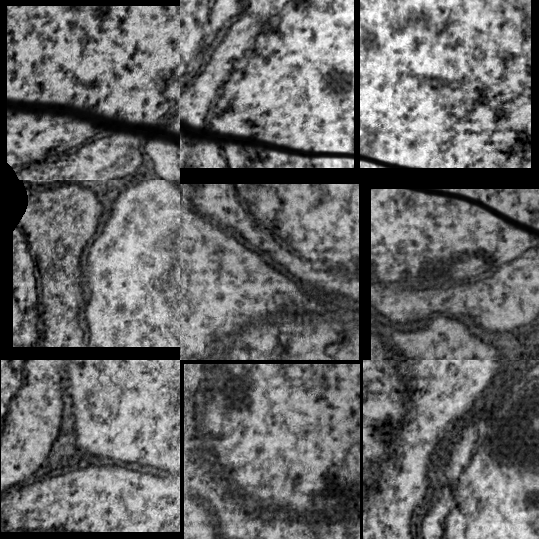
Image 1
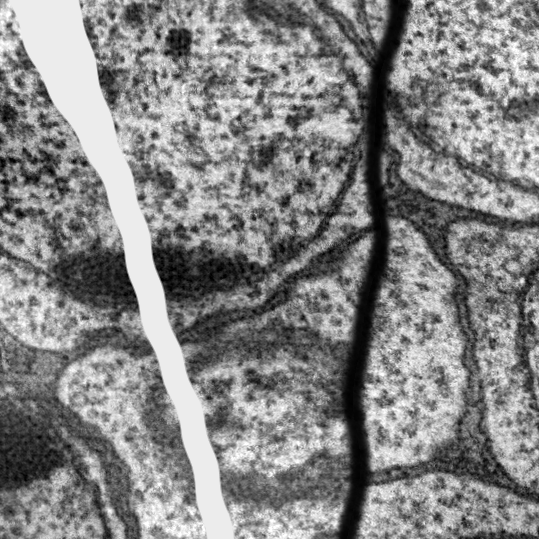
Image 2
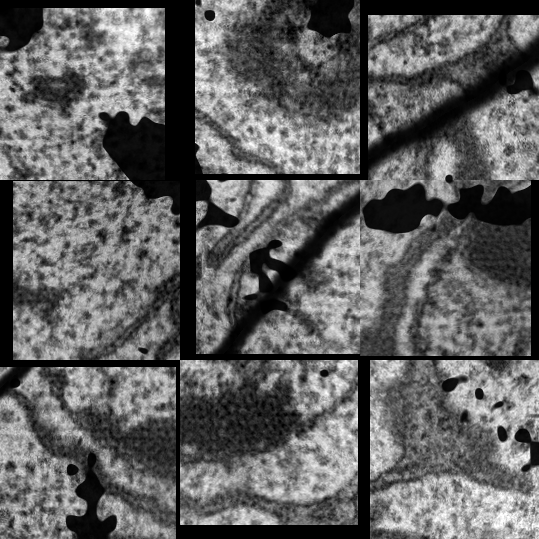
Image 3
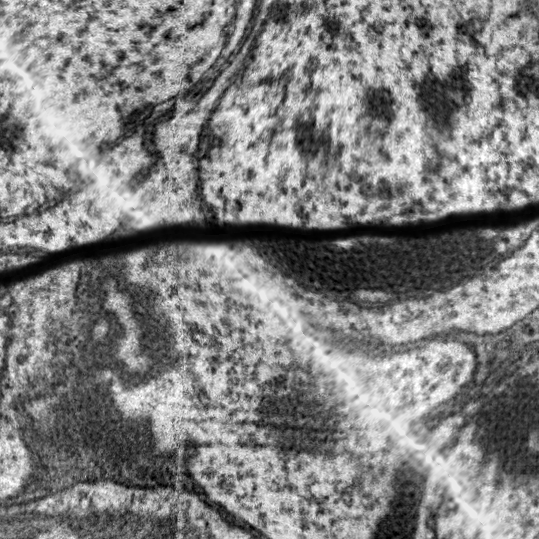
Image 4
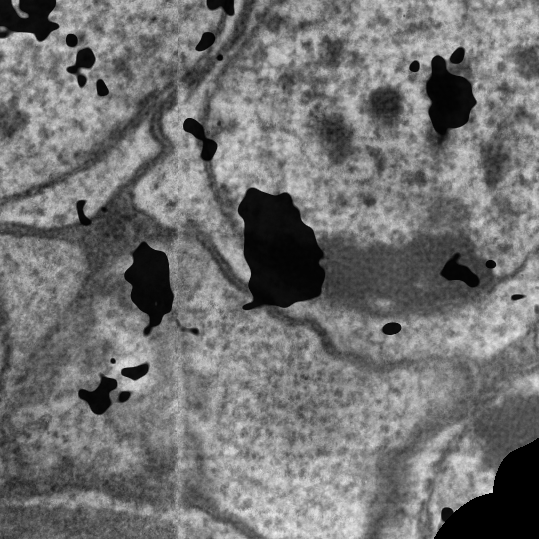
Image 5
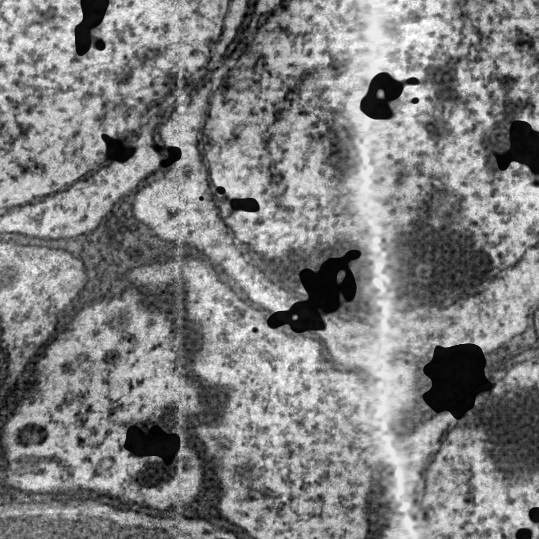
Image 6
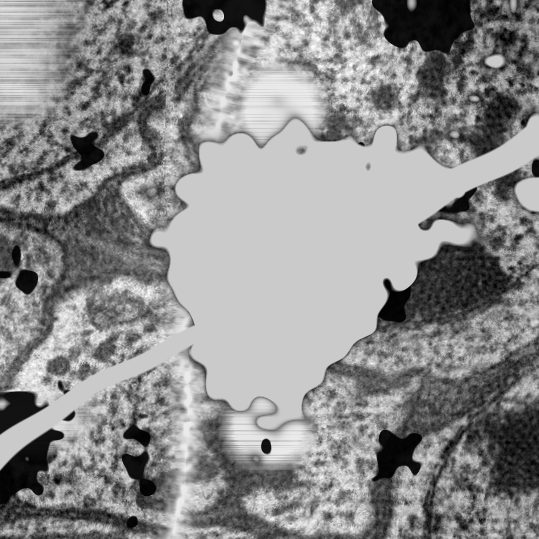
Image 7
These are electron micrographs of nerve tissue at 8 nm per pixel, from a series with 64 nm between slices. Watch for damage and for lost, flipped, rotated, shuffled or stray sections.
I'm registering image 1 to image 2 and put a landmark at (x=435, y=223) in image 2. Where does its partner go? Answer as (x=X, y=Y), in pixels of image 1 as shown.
(x=110, y=193)

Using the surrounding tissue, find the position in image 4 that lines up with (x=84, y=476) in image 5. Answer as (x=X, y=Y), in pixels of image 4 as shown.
(x=94, y=472)

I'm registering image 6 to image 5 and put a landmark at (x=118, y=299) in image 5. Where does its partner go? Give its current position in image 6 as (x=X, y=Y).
(x=119, y=309)

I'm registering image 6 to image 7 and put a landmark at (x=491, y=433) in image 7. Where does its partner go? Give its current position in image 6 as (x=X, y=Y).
(x=484, y=420)

